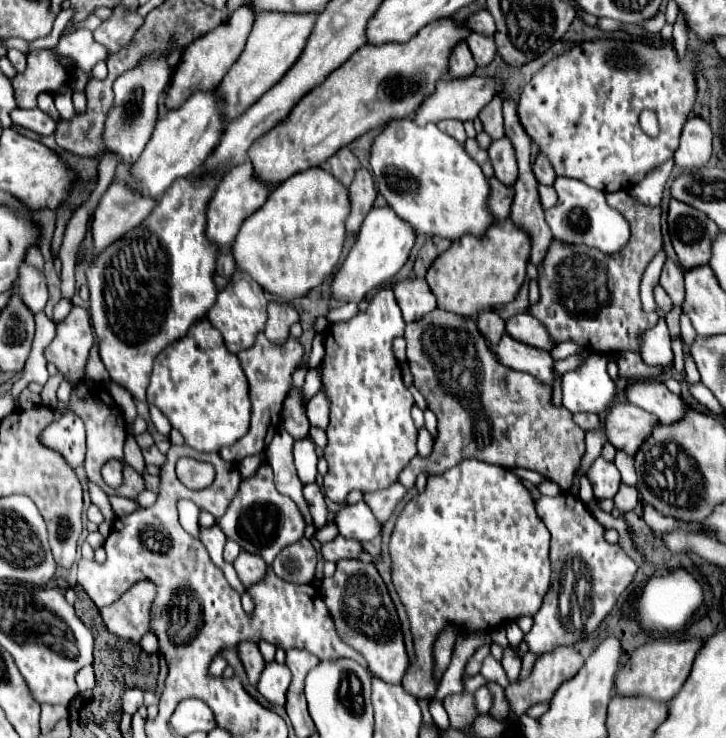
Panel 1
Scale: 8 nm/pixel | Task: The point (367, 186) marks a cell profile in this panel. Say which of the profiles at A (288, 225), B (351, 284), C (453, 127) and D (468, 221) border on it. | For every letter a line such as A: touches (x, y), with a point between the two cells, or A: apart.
A: touches (349, 211)
B: touches (363, 221)
C: apart
D: touches (374, 182)

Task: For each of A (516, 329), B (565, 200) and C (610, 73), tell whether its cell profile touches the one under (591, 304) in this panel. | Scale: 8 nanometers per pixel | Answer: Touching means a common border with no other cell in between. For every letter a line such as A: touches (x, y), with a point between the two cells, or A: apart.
A: touches (543, 326)
B: touches (598, 248)
C: touches (616, 190)

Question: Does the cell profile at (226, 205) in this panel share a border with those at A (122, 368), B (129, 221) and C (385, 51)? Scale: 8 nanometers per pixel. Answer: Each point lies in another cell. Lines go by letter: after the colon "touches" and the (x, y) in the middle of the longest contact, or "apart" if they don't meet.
A: touches (205, 216)
B: apart
C: touches (256, 176)

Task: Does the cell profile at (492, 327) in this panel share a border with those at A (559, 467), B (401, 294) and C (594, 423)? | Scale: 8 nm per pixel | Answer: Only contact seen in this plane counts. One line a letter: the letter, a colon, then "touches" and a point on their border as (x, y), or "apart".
A: touches (480, 332)
B: apart
C: apart

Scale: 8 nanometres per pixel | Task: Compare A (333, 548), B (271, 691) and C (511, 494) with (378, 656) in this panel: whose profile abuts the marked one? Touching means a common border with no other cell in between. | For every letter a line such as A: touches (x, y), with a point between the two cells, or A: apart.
A: touches (346, 558)
B: apart
C: touches (406, 672)

